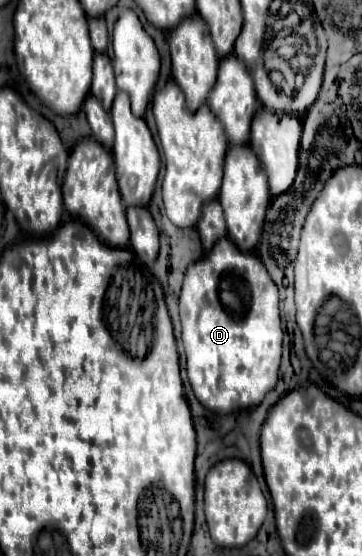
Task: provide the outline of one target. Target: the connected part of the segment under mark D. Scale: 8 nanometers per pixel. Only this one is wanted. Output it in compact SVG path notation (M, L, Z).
M220 237L202 259L188 267L179 295L179 314L182 343L188 359L186 373L198 401L204 407L216 413L256 407L264 395L274 389L282 355L278 287L254 253L242 253L228 237Z

